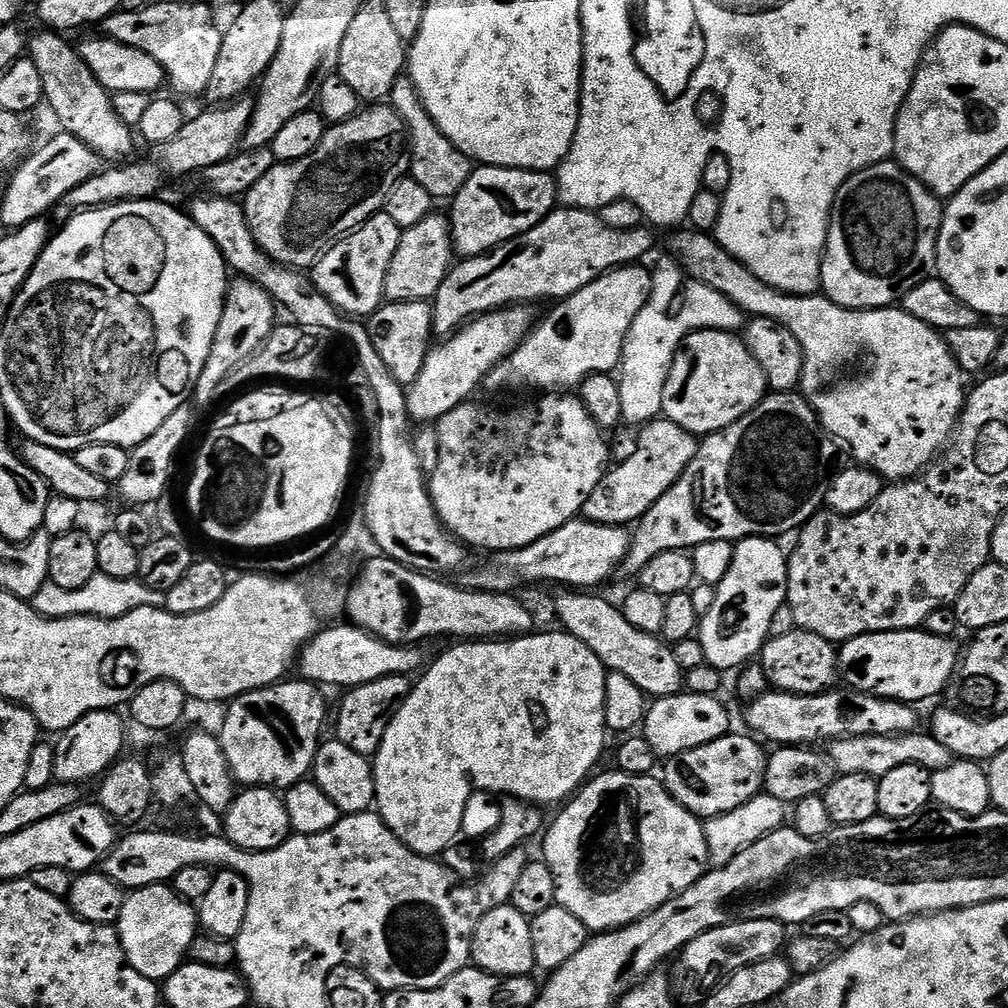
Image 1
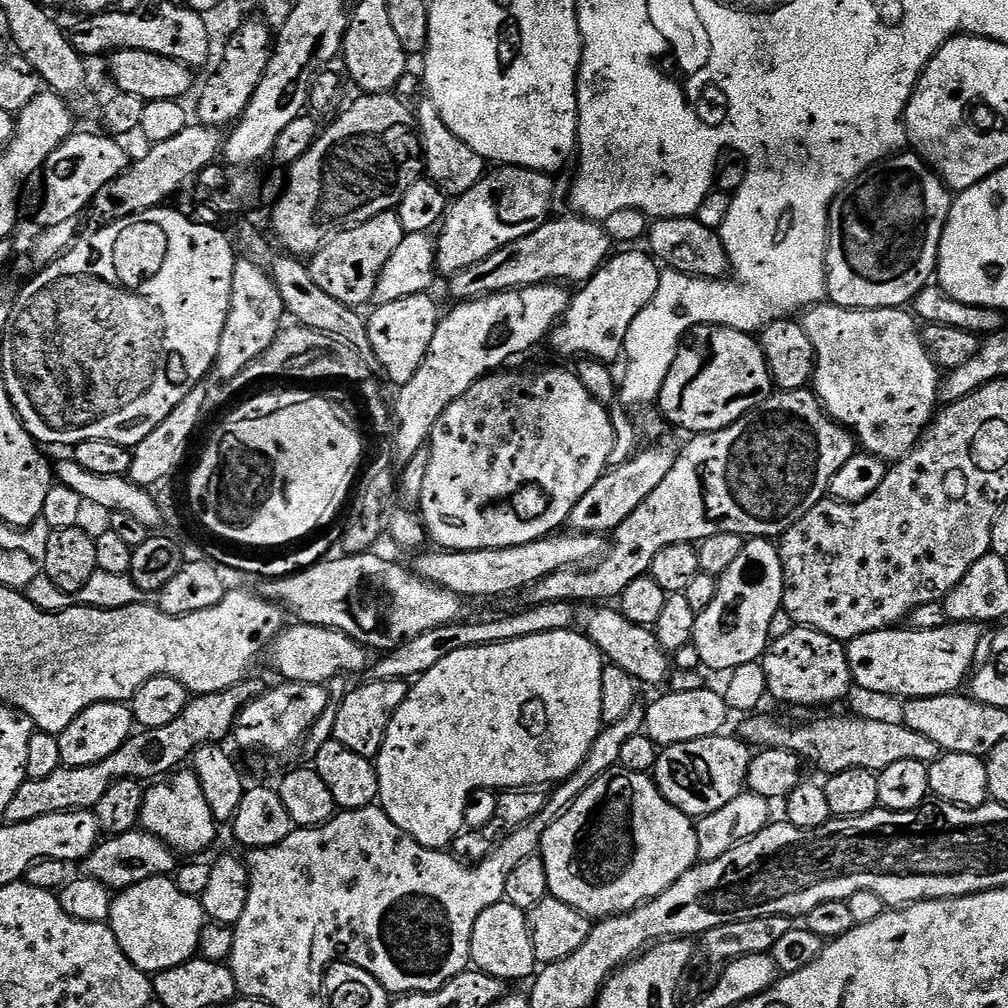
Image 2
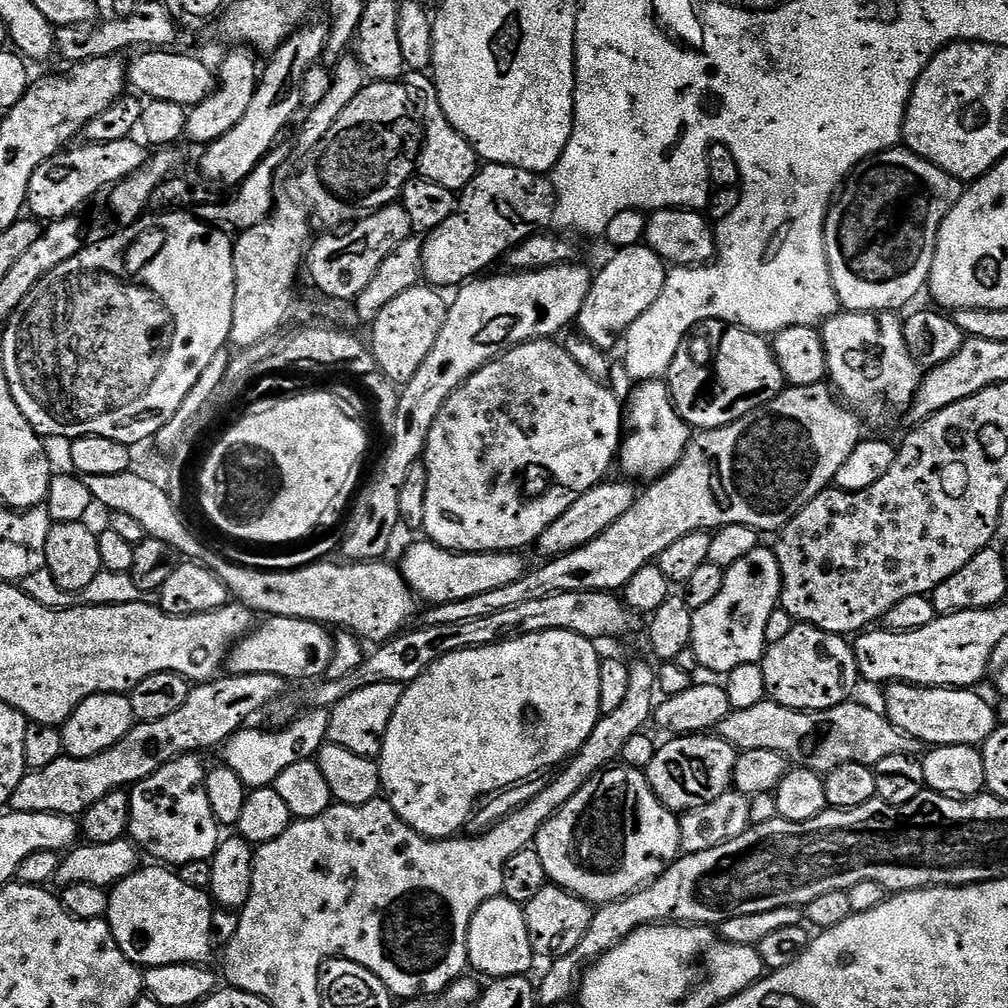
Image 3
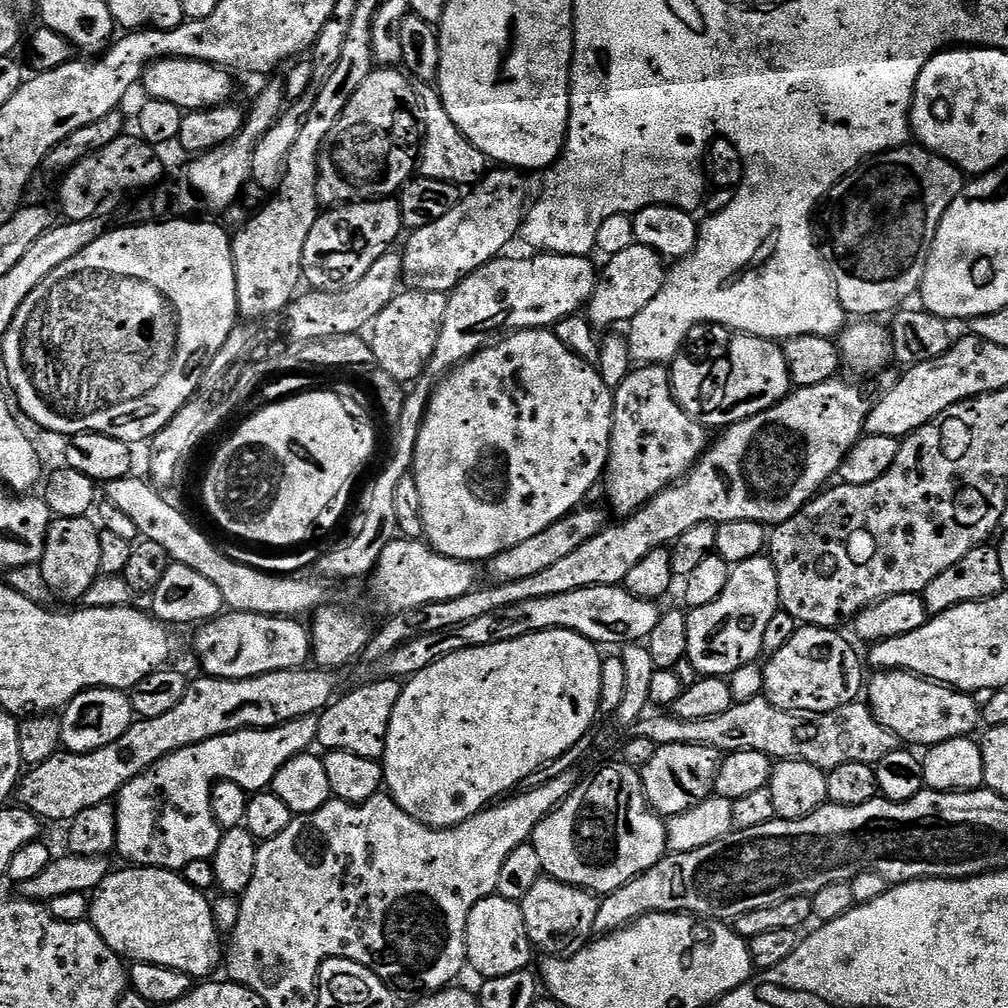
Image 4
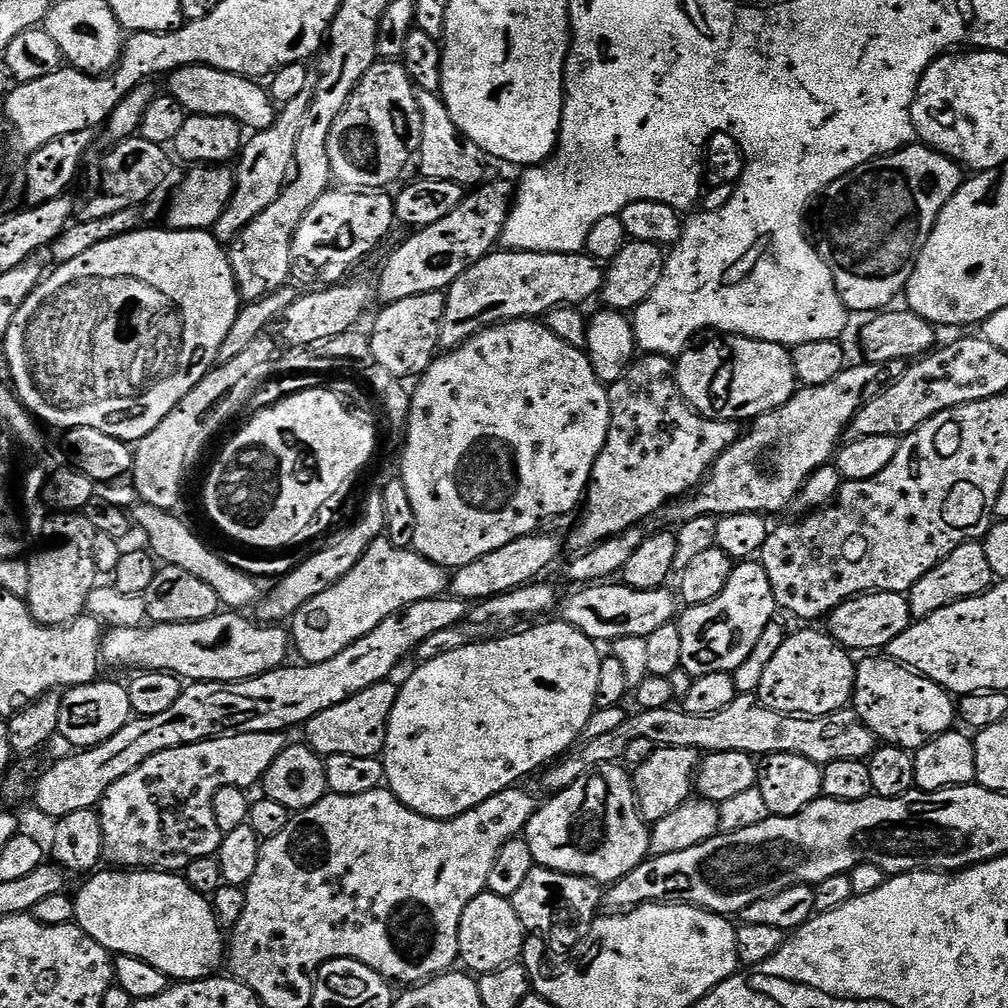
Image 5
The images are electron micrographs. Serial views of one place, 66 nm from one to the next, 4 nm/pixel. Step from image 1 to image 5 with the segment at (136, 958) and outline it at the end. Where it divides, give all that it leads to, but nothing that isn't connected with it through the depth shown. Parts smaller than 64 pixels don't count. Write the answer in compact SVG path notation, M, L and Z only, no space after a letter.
M172 870L104 871L89 875L80 893L74 896L75 923L90 934L98 946L116 956L142 958L142 962L150 962L154 970L162 970L162 974L166 974L172 982L207 980L221 971L226 960L226 936L220 933L222 925L216 918L216 909L209 897L202 895L183 875Z

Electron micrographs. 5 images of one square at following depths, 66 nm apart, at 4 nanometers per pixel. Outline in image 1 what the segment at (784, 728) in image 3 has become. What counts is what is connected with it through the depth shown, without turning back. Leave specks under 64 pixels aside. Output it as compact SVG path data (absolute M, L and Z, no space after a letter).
M917 730L903 732L897 736L843 736L840 740L831 741L827 745L826 755L841 776L846 774L866 774L877 778L890 774L890 770L898 766L913 764L922 766L928 772L937 772L953 762L953 755L938 738L927 731Z

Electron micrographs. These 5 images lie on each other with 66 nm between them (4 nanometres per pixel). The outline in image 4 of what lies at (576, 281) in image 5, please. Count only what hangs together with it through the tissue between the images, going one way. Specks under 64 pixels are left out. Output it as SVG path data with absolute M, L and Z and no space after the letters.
M528 254L517 260L497 258L483 264L478 270L469 274L448 296L446 322L442 322L442 334L438 346L430 358L426 372L430 377L443 378L458 367L463 360L469 360L483 348L489 348L505 336L531 328L551 329L562 318L577 315L592 299L598 279L598 268L591 264L588 256L558 256L555 254Z

